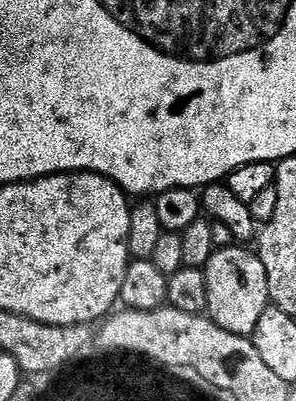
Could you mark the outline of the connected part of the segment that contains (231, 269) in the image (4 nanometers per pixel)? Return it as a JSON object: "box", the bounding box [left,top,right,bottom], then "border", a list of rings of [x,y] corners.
{"box":[203,248,270,338],"border":[[[251,248],[217,249],[203,271],[206,275],[207,316],[211,317],[218,327],[222,327],[222,331],[251,338],[254,327],[258,327],[262,311],[266,311],[269,307],[270,298],[266,283],[266,267],[262,267],[260,256],[248,249]]]}

